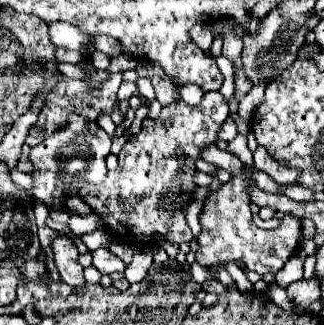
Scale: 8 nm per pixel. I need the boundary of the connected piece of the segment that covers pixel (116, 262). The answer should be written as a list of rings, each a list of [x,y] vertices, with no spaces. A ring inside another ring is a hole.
[[[96,249],[94,251],[94,267],[100,273],[110,275],[110,273],[118,273],[118,271],[124,273],[126,263],[120,257],[116,257],[112,251],[108,251],[108,249]]]

